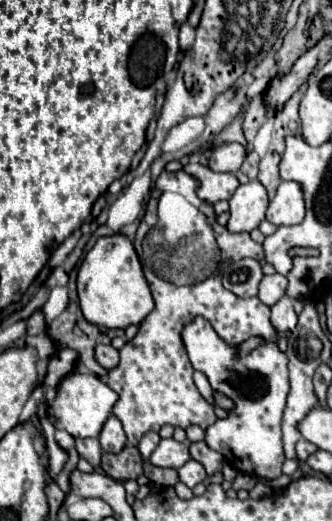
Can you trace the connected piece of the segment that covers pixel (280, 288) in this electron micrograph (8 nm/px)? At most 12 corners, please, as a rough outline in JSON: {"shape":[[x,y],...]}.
{"shape":[[283,274],[263,276],[257,298],[273,306],[287,288]]}

